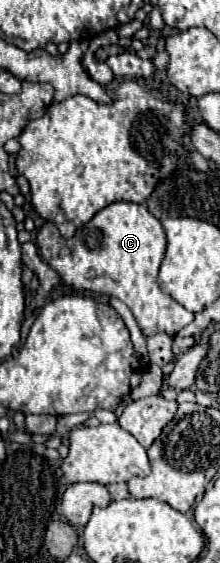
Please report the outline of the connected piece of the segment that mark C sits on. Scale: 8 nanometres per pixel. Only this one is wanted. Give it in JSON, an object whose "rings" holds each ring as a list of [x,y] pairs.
{"rings":[[[126,201],[112,203],[80,227],[72,239],[64,239],[58,233],[56,247],[52,247],[52,227],[56,227],[52,221],[42,225],[36,235],[36,247],[40,247],[40,257],[48,259],[48,265],[60,273],[66,285],[118,297],[130,307],[144,335],[160,331],[176,335],[194,319],[190,311],[166,295],[158,285],[158,267],[166,249],[166,233],[144,205]]]}

